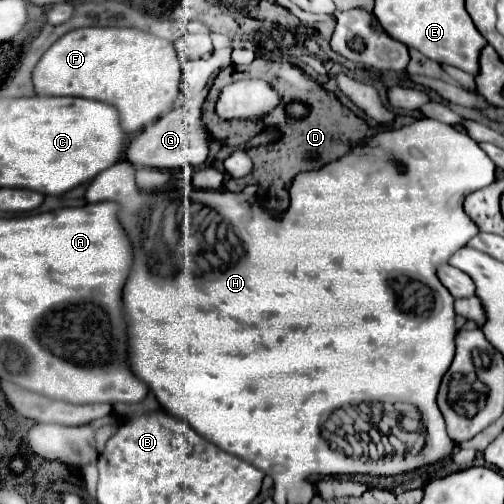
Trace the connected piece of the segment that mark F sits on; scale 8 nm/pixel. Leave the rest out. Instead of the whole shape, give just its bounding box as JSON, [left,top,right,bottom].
[33,28,181,134]

